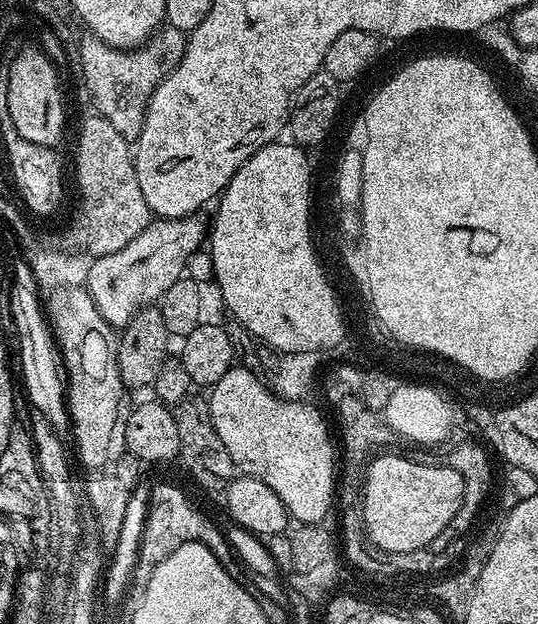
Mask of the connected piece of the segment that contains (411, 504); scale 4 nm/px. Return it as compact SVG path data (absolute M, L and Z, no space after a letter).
M381 456L364 473L365 529L388 552L419 552L446 527L464 500L463 478L453 469L416 464L401 456Z

